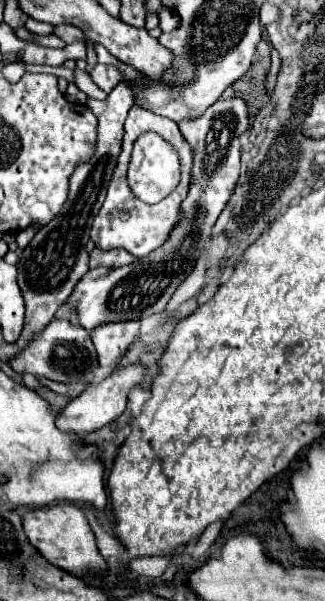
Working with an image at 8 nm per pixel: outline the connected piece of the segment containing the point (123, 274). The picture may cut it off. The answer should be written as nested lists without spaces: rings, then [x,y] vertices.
[[[222,96],[218,102],[214,102],[200,118],[196,120],[184,120],[180,122],[180,132],[182,136],[186,136],[186,142],[194,148],[194,166],[192,166],[192,184],[190,184],[190,192],[186,196],[186,202],[182,202],[182,220],[178,220],[178,228],[174,228],[174,232],[170,232],[166,244],[162,244],[162,248],[156,248],[154,252],[150,252],[150,256],[144,258],[136,258],[134,264],[122,266],[122,268],[94,268],[88,270],[80,282],[76,284],[74,292],[68,298],[68,304],[72,308],[74,320],[76,324],[80,324],[84,330],[92,330],[98,324],[104,322],[120,322],[120,320],[140,320],[140,314],[154,314],[154,312],[162,312],[170,300],[170,296],[174,294],[174,290],[186,280],[186,276],[194,270],[204,242],[210,236],[218,216],[222,214],[226,202],[230,200],[234,186],[238,182],[240,176],[240,140],[238,136],[244,134],[250,126],[248,120],[248,110],[246,110],[246,102],[238,96]]]

